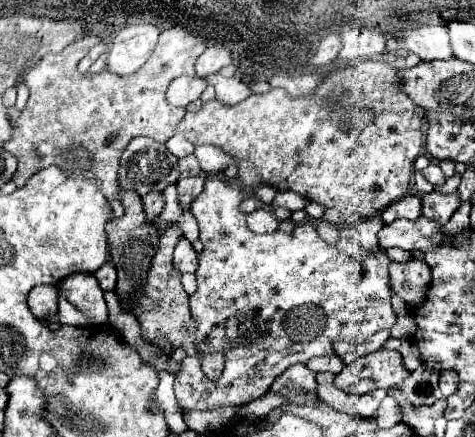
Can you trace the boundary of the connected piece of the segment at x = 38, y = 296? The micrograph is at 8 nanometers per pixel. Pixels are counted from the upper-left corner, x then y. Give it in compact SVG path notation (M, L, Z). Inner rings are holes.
M35 286L29 292L29 310L39 320L57 314L57 286Z

